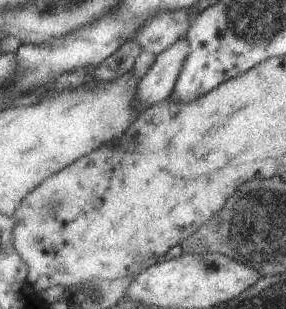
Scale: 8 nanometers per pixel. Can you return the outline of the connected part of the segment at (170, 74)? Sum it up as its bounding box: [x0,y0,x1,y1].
[136,39,188,109]

